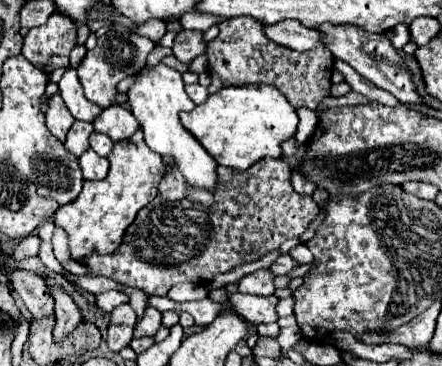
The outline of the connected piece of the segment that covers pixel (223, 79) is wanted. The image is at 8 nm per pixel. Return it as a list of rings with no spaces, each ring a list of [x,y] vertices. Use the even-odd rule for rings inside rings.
[[[232,17],[230,21],[220,23],[220,35],[208,43],[208,75],[212,79],[208,91],[216,93],[228,85],[274,85],[280,93],[286,95],[294,109],[308,107],[316,109],[318,103],[330,95],[332,87],[332,69],[334,57],[326,47],[310,49],[306,53],[298,53],[286,49],[282,45],[274,45],[264,33],[262,23],[252,17]]]

